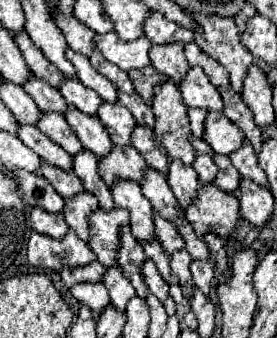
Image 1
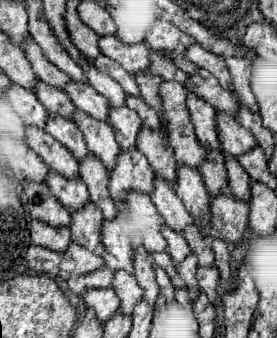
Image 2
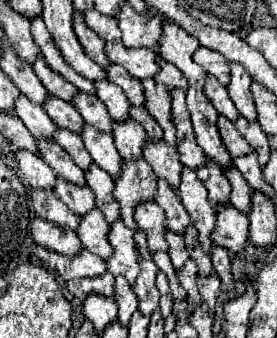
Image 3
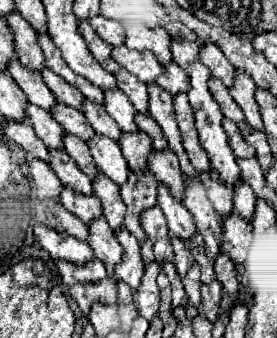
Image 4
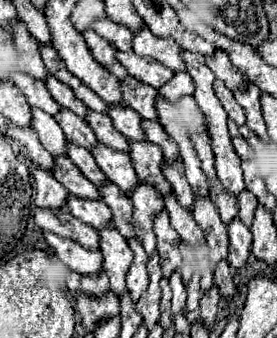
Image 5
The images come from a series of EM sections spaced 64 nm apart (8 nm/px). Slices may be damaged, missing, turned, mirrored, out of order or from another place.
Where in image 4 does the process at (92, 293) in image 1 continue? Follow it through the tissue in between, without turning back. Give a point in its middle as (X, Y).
(105, 318)

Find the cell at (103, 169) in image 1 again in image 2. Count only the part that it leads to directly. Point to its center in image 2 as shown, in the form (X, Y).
(132, 172)

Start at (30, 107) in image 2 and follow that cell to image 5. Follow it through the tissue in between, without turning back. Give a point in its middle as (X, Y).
(53, 138)

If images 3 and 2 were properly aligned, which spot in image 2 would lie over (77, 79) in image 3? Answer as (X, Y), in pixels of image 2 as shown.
(77, 75)

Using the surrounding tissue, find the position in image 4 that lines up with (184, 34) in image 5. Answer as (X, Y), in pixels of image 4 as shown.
(181, 31)

